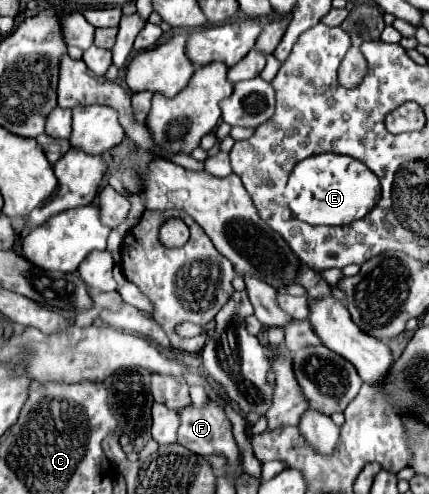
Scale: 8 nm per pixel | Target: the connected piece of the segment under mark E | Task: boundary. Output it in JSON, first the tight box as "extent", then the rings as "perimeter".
{"extent":[286,154,380,226],"perimeter":[[[318,154],[302,160],[288,176],[286,196],[292,216],[312,226],[342,226],[366,216],[380,200],[380,182],[372,170],[352,156]]]}

